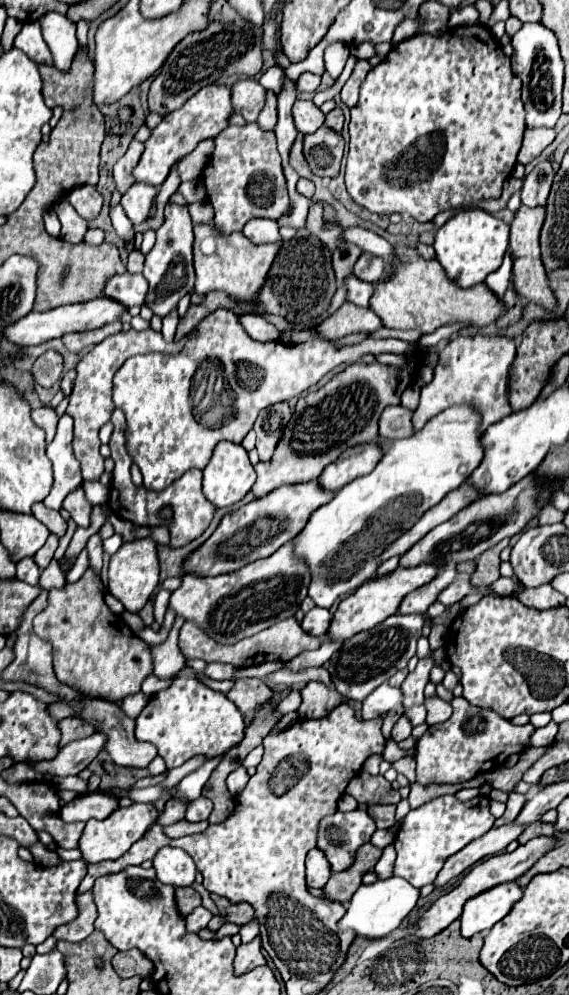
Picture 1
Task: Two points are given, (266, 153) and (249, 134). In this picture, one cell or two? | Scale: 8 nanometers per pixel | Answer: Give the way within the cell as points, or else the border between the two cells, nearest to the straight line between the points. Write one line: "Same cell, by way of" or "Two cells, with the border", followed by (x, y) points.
Same cell, by way of (258, 142)

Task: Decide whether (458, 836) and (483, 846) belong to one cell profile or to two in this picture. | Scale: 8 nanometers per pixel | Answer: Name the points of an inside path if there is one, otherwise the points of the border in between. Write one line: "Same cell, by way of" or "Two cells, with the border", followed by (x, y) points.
Two cells, with the border (434, 884), (440, 869), (442, 869), (448, 857), (454, 856), (454, 853), (457, 853), (474, 839), (481, 837), (493, 828)

